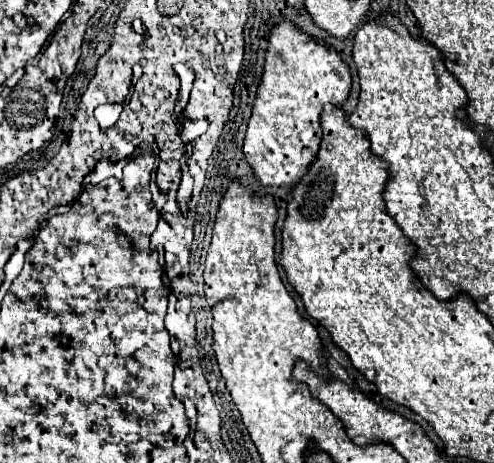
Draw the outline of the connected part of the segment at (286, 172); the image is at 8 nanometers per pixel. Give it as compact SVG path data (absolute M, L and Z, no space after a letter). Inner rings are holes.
M280 21L268 37L262 81L256 89L252 115L244 137L244 155L262 185L294 187L318 153L320 113L326 103L342 105L350 93L352 77L336 49L306 37L302 29Z

